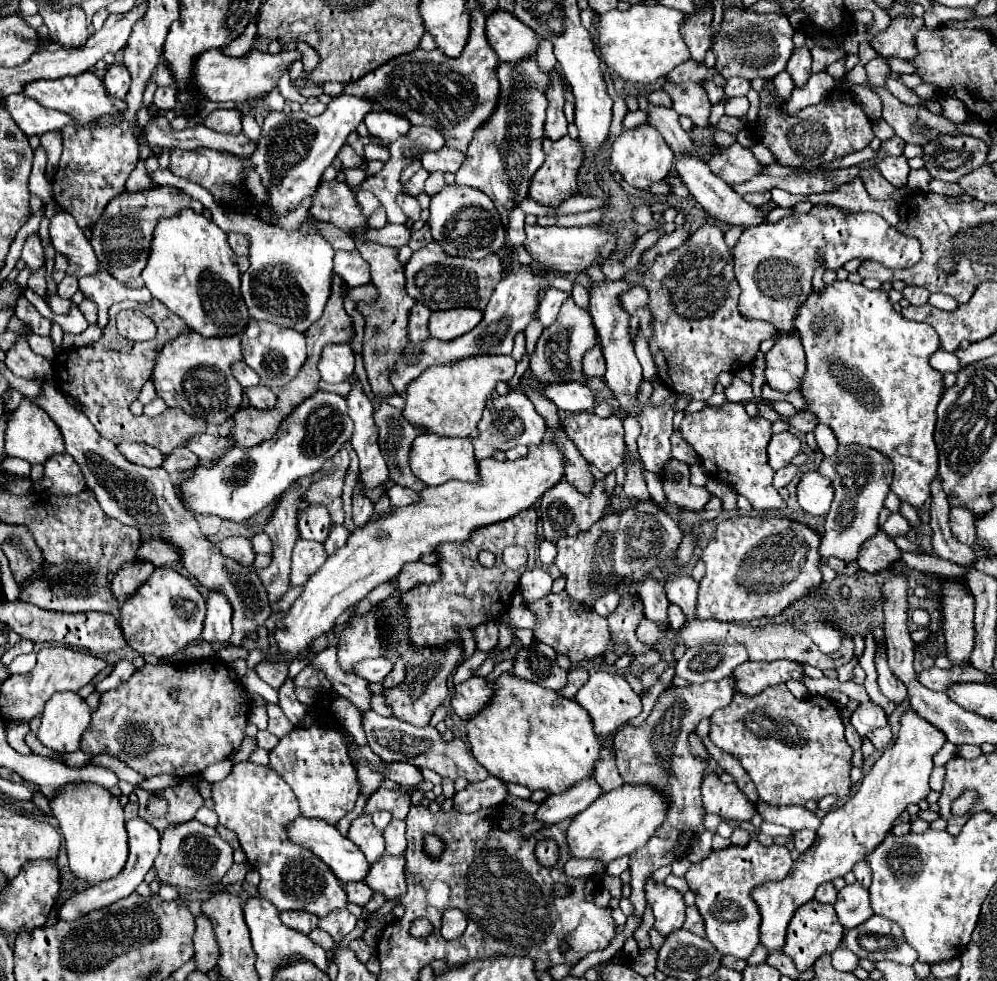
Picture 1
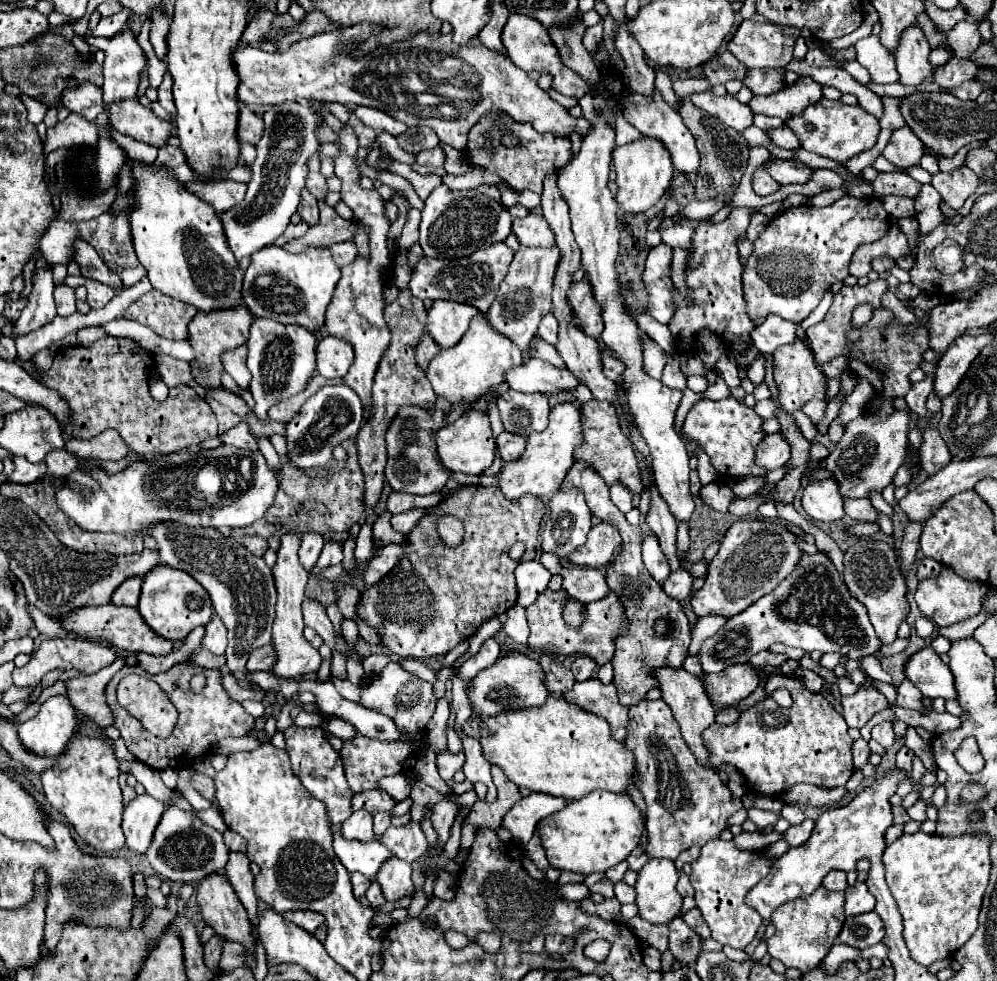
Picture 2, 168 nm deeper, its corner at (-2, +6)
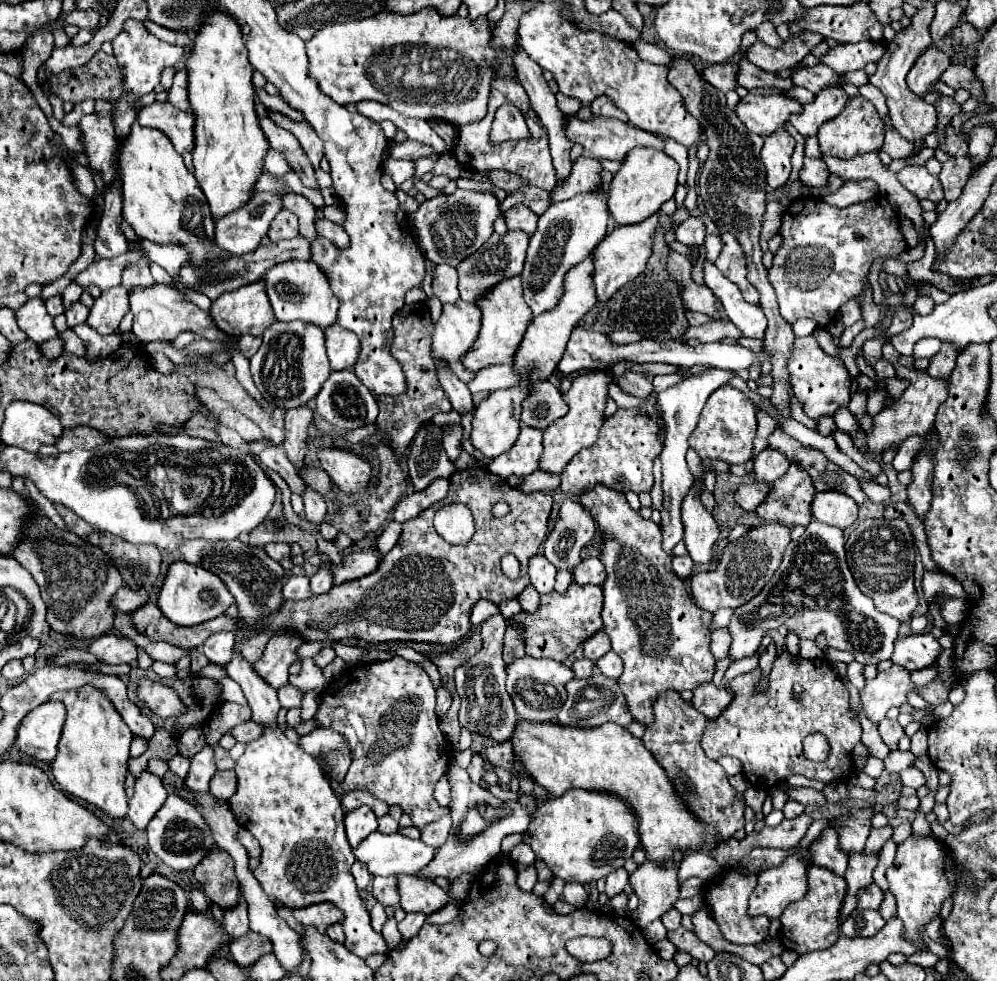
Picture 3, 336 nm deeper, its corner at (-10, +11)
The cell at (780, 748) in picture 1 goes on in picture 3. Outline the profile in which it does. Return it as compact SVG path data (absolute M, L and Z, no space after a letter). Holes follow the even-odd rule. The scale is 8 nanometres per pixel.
M781 653L773 663L767 693L761 693L761 695L753 693L753 687L757 681L759 681L759 671L753 671L753 673L739 675L729 683L729 687L733 687L733 691L735 691L735 699L717 719L711 719L707 723L703 737L701 737L701 747L703 747L705 755L709 755L709 759L713 759L713 761L717 761L723 755L737 757L743 763L745 779L755 789L779 787L779 783L785 783L787 777L791 777L791 775L803 775L803 777L809 777L809 779L815 779L815 781L827 783L827 785L835 783L835 781L837 783L849 781L855 775L853 757L849 753L861 741L861 725L851 721L851 717L849 717L849 693L843 687L841 679L835 675L831 663L827 663L823 659L815 659L815 661L803 659L801 663L793 665L791 655ZM795 683L799 683L803 687L803 691L799 693L797 699L795 699L795 691L793 691ZM811 733L821 733L827 737L829 757L825 761L819 761L819 763L809 761L803 755L803 739Z

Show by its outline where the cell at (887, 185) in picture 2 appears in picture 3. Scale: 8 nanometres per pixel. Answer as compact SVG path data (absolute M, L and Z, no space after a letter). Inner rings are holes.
M907 165L907 167L903 167L897 173L897 179L917 199L931 199L935 203L939 203L943 199L941 181L937 177L929 175L927 169L921 167L921 165Z

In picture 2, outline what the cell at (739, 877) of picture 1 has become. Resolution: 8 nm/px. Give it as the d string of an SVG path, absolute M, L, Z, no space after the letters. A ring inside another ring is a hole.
M709 840L701 848L701 856L691 864L691 884L695 888L695 902L701 910L707 926L711 928L711 938L719 944L727 944L737 950L745 950L745 946L757 936L762 918L745 904L745 894L769 872L771 862L761 852L739 850L733 842L725 840Z

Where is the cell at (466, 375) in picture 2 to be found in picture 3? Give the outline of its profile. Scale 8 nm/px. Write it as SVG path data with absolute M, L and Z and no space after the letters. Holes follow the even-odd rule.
M517 275L517 277L497 283L497 287L493 287L481 301L477 301L477 307L483 313L481 331L479 331L479 337L473 343L473 347L461 359L463 367L477 373L477 371L481 371L481 367L489 367L489 365L499 365L499 363L513 365L513 355L517 353L517 347L527 331L529 319L533 319L529 307L523 301L521 277Z

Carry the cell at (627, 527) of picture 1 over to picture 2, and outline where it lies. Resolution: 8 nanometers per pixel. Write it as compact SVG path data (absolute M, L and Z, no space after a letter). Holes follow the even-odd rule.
M599 522L591 528L589 540L569 554L569 562L575 566L605 568L611 562L611 558L619 552L619 546L621 536L617 528L613 528L607 522Z

